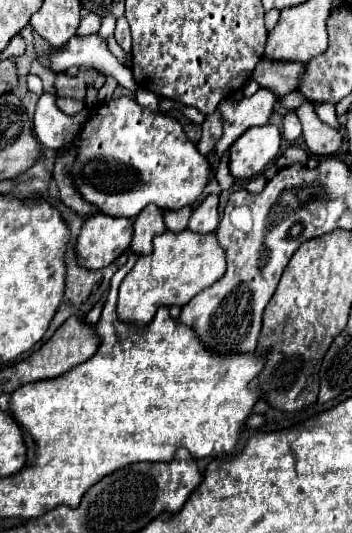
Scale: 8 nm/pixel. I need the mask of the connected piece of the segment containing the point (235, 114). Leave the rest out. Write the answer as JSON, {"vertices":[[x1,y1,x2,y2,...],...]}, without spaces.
{"vertices":[[260,88,254,96,242,98,238,104,222,100,218,108,224,116,224,134,216,144,216,154,222,156,224,150,228,150,248,128,268,124,278,102,280,96,268,88]]}

